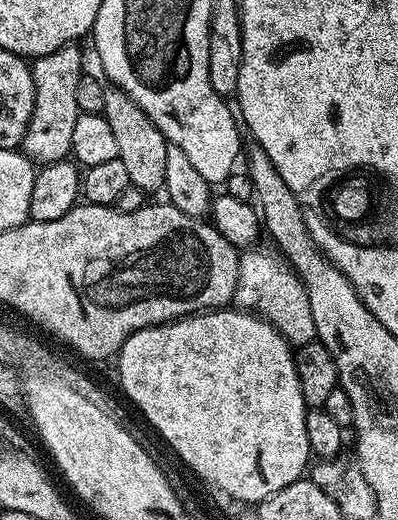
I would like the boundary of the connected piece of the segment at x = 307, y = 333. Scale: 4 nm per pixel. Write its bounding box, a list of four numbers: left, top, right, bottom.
[233,245,317,348]

